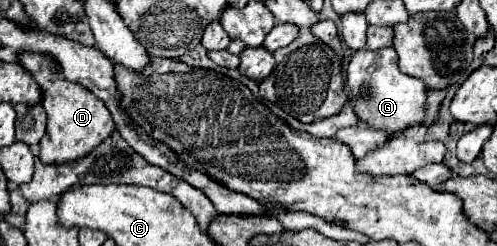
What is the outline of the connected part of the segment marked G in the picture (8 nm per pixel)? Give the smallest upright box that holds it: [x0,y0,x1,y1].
[347,47,427,137]

